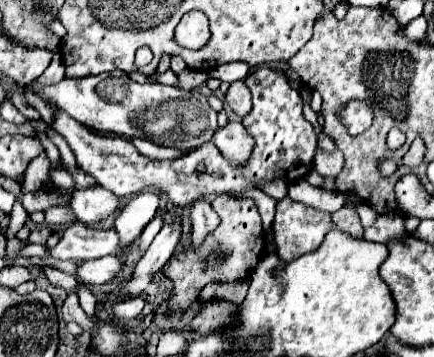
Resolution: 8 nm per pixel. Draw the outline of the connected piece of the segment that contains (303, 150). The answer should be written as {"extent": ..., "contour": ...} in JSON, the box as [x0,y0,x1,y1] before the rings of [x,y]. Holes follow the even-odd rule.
{"extent":[47,66,317,208],"contour":[[[269,66],[253,68],[245,78],[245,84],[253,94],[253,108],[241,122],[253,136],[255,146],[245,164],[239,166],[227,162],[227,158],[217,150],[213,142],[205,142],[203,146],[189,150],[173,160],[153,160],[141,156],[129,140],[117,138],[115,134],[93,134],[93,130],[85,130],[85,126],[77,124],[75,118],[69,118],[69,114],[61,114],[53,102],[47,102],[47,106],[53,110],[53,128],[69,142],[77,164],[93,174],[99,186],[111,190],[117,196],[131,196],[143,190],[159,190],[165,192],[175,206],[187,208],[193,206],[193,202],[199,198],[227,192],[243,194],[249,188],[257,188],[259,182],[269,182],[275,178],[291,184],[299,178],[305,178],[313,168],[313,158],[317,152],[315,132],[303,116],[303,102],[299,92],[287,84],[283,74],[277,74]],[[199,164],[205,166],[205,172],[197,172]]]}

